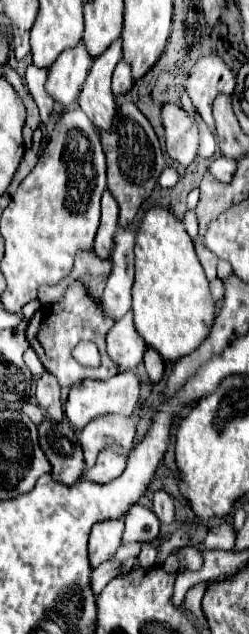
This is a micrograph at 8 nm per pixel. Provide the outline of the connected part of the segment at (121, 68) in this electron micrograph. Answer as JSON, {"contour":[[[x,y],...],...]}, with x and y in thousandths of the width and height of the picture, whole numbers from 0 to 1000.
{"contour":[[[478,96],[462,106],[462,115],[454,115],[454,147],[470,153],[502,150],[526,144],[534,134],[542,134],[542,128],[526,121],[526,106],[502,96]]]}

